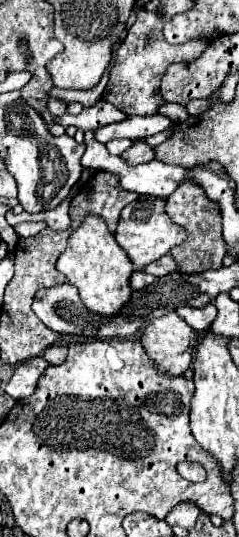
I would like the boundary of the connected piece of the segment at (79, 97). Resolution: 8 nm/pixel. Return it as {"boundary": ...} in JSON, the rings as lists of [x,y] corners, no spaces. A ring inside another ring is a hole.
{"boundary":[[[107,66],[103,79],[99,81],[99,85],[93,89],[93,91],[67,91],[67,89],[53,89],[53,97],[57,97],[57,99],[63,99],[65,103],[71,103],[71,101],[77,101],[77,103],[81,103],[83,107],[91,107],[91,105],[95,105],[95,101],[99,101],[101,99],[101,95],[103,95],[103,89],[105,89],[108,80],[109,80],[109,72],[110,66]]]}

